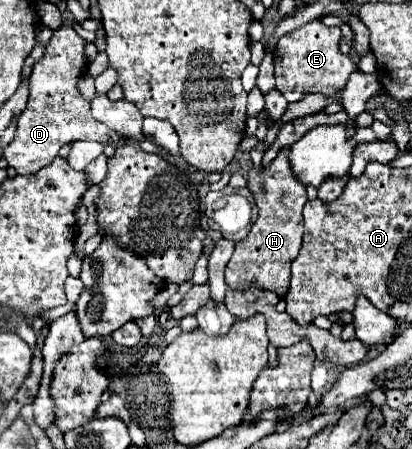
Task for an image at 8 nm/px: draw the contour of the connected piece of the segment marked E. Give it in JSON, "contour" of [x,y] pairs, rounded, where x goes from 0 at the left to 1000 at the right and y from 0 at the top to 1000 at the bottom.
{"contour":[[[757,47],[733,65],[689,78],[665,114],[665,167],[670,198],[694,216],[699,229],[728,220],[748,207],[777,207],[786,216],[811,216],[840,194],[840,176],[864,158],[864,140],[830,122],[820,109],[825,65],[801,65],[782,47]]]}

